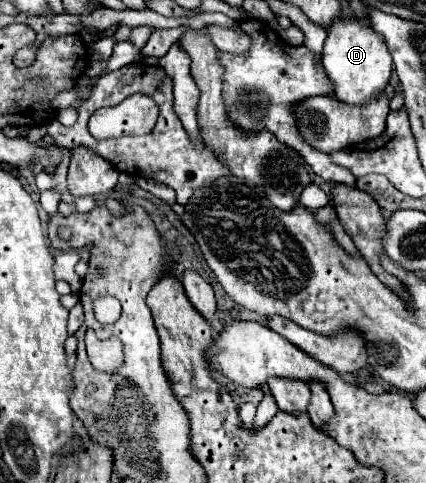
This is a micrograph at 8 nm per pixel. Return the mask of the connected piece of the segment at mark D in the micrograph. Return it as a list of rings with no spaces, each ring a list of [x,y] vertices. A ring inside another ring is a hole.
[[[337,20],[333,28],[329,28],[325,48],[323,48],[323,68],[329,80],[335,84],[335,98],[351,104],[363,106],[383,94],[391,76],[391,56],[385,48],[381,36],[377,36],[369,24],[357,20]]]

